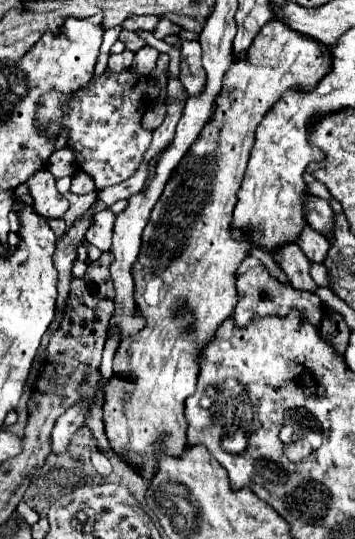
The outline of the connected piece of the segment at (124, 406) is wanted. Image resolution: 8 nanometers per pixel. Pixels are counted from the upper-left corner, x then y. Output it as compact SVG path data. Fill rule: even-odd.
M272 19L268 21L260 33L256 35L254 43L250 45L250 51L246 53L246 59L238 59L230 65L230 69L226 71L224 75L224 81L222 81L222 91L220 95L216 97L216 109L214 109L214 115L212 119L206 123L206 127L202 129L200 137L194 141L194 145L190 147L188 155L182 157L182 161L178 163L178 167L174 169L174 175L168 179L166 187L164 187L164 193L160 195L158 203L154 205L152 213L150 213L150 219L146 223L146 229L142 233L142 251L134 263L134 301L138 303L138 315L146 315L146 327L138 333L138 335L130 335L130 339L122 339L120 345L118 345L118 351L114 355L114 363L112 363L112 369L114 369L114 375L112 379L108 379L104 383L104 405L102 405L102 411L104 411L104 431L106 431L106 437L110 441L110 447L114 453L118 453L128 465L132 465L144 481L150 481L152 475L156 475L156 467L158 467L158 457L156 457L156 449L154 449L154 443L158 443L162 437L162 453L164 455L182 455L182 451L186 449L186 429L188 429L188 421L184 417L184 401L186 397L190 397L194 391L196 391L196 379L198 379L198 349L202 345L206 345L208 341L214 339L214 331L220 327L220 323L232 315L234 307L236 307L236 301L238 301L238 295L236 295L236 271L240 267L240 263L250 255L252 247L250 243L238 243L234 239L234 235L230 235L230 215L234 211L234 205L236 205L236 191L240 189L240 183L242 183L242 177L244 177L244 171L246 171L246 163L248 163L248 157L250 157L250 151L252 151L252 145L254 145L254 131L258 127L258 123L266 117L266 113L274 107L274 103L284 95L284 91L292 89L292 87L300 87L304 91L310 91L314 87L314 83L318 83L328 71L330 71L330 65L332 65L332 59L330 59L330 51L326 45L310 39L310 37L304 37L292 29L288 29L282 21L278 19ZM152 279L160 279L162 281L162 287L160 287L160 293L158 293L158 301L154 305L150 305L146 301L146 289L148 289L148 283ZM178 299L184 301L184 307L188 309L178 309Z

